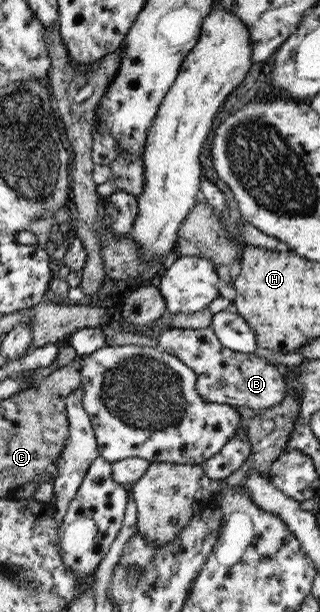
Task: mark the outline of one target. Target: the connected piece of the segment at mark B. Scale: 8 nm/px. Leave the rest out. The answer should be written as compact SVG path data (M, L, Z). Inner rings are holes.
M211 326L202 329L171 327L158 337L158 346L167 354L176 356L196 374L196 389L207 402L245 406L259 411L279 404L285 396L284 375L276 366L253 353L225 348Z

